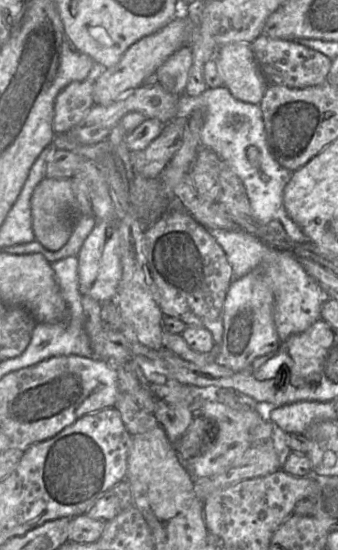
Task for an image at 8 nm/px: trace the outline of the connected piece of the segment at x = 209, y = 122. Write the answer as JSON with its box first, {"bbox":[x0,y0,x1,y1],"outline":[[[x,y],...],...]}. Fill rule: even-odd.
{"bbox":[177,85,311,243],"outline":[[[222,85],[216,88],[207,87],[198,96],[188,96],[185,93],[178,96],[177,117],[187,119],[196,109],[202,109],[205,112],[199,134],[201,147],[213,150],[241,179],[254,217],[262,223],[280,222],[286,234],[295,243],[311,242],[284,208],[283,192],[293,172],[282,167],[270,151],[260,105],[237,100],[229,89]],[[251,146],[255,146],[260,152],[258,167],[251,164],[247,158],[247,149]]]}

